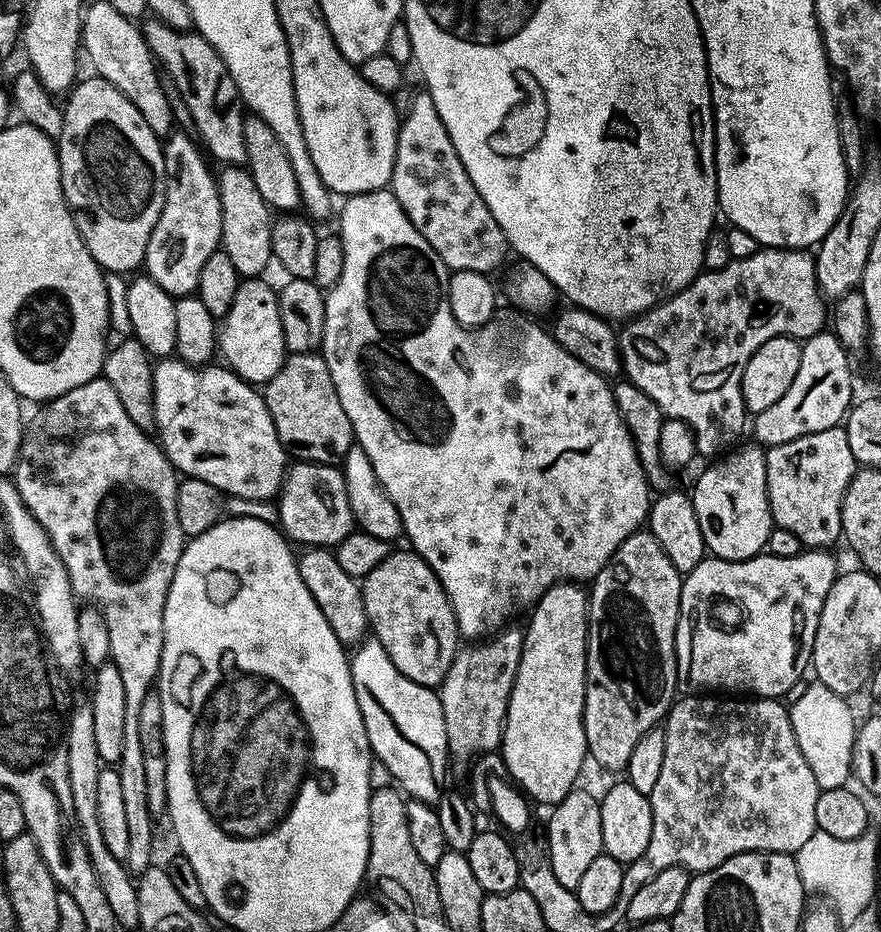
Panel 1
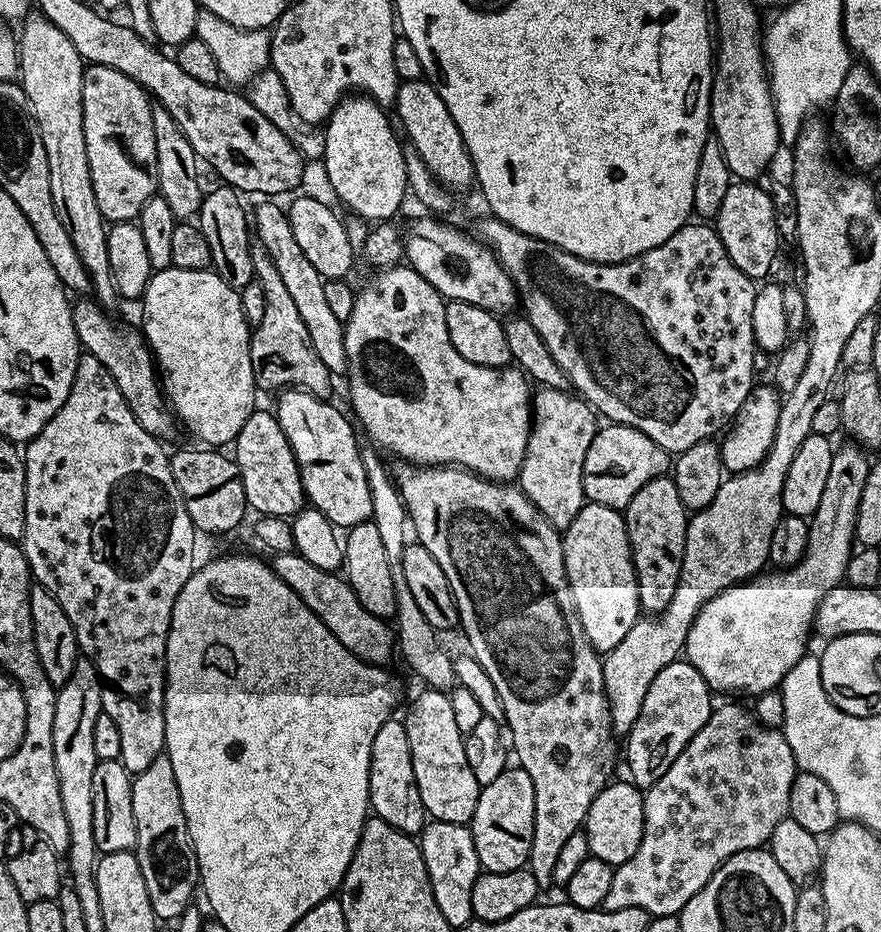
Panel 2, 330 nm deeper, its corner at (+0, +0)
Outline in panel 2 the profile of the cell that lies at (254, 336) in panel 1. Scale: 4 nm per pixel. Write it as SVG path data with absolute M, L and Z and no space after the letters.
M161 268L153 271L152 277L148 280L148 285L142 297L142 305L144 304L144 325L142 331L145 340L148 341L149 348L152 349L152 355L155 363L158 365L162 376L162 391L170 405L171 411L174 413L175 419L184 423L184 428L192 436L197 436L199 443L204 446L224 446L220 444L231 445L235 441L237 434L242 430L242 426L246 426L246 418L250 418L250 414L257 411L256 396L258 397L258 389L256 387L256 379L254 378L254 370L252 369L252 359L250 358L250 325L246 314L242 314L242 302L237 289L231 288L226 282L222 282L222 278L215 270L182 270L181 268Z

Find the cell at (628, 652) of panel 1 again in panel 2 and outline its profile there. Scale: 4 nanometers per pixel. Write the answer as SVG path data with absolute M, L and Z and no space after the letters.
M665 474L646 482L646 486L642 486L628 507L623 509L622 515L628 528L636 581L640 587L640 607L648 614L662 613L666 606L670 606L670 598L674 598L674 590L678 586L690 519L682 498L678 498L678 486L671 475Z

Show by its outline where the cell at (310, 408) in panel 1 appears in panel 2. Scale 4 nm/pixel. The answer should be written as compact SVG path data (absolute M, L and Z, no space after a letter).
M259 242L252 246L252 274L259 280L262 294L266 294L266 314L262 314L262 322L250 332L250 358L257 389L261 393L276 394L286 388L300 388L315 396L327 397L332 388L333 373L328 372L322 358L318 358L295 302L286 291L273 260Z

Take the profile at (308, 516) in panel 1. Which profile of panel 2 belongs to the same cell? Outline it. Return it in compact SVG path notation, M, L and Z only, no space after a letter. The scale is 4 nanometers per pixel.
M257 410L246 418L246 426L242 426L234 441L235 448L234 459L240 467L247 507L252 512L256 511L260 516L291 518L305 507L304 487L292 447L271 411Z

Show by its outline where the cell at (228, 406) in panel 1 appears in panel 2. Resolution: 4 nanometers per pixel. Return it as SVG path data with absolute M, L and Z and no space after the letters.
M80 298L72 304L72 321L74 330L80 339L81 349L87 355L98 358L106 370L114 378L122 398L130 406L134 418L146 431L157 438L165 438L172 432L174 425L174 416L170 411L170 405L162 391L161 381L158 379L158 368L154 363L152 349L148 346L148 341L144 338L143 331L127 328L124 324L115 324L108 316L103 316L99 312L95 299Z

